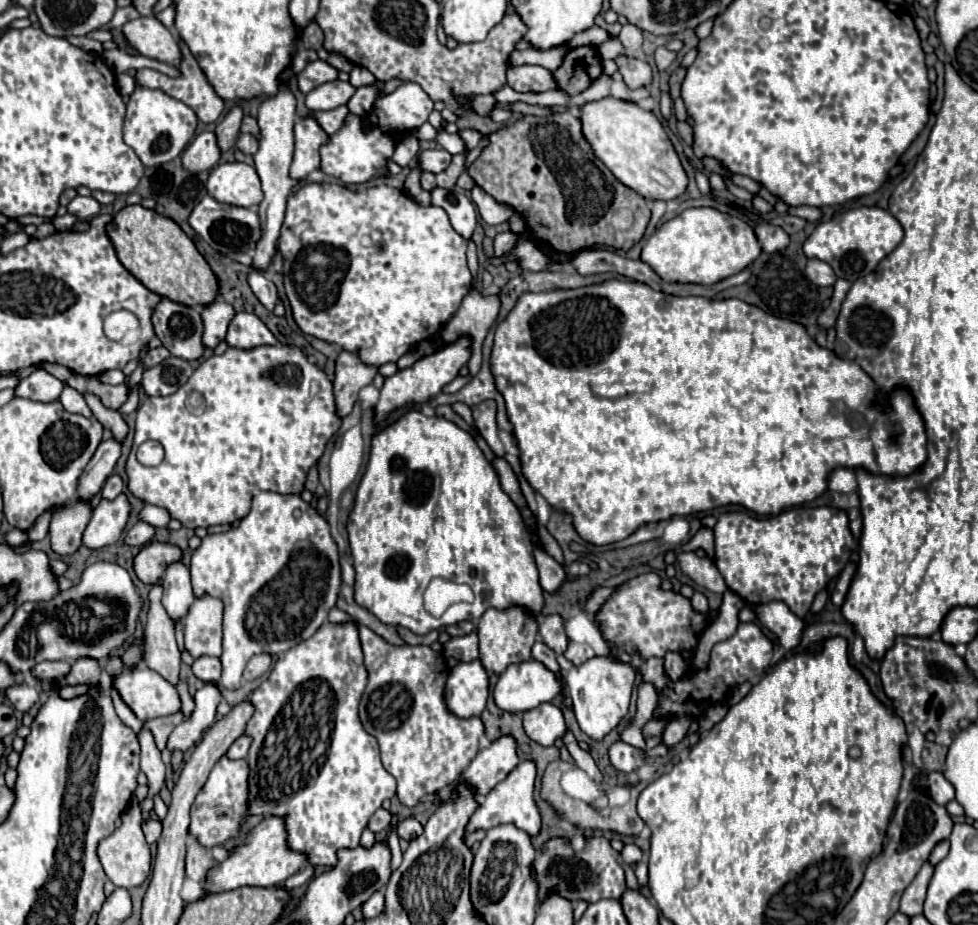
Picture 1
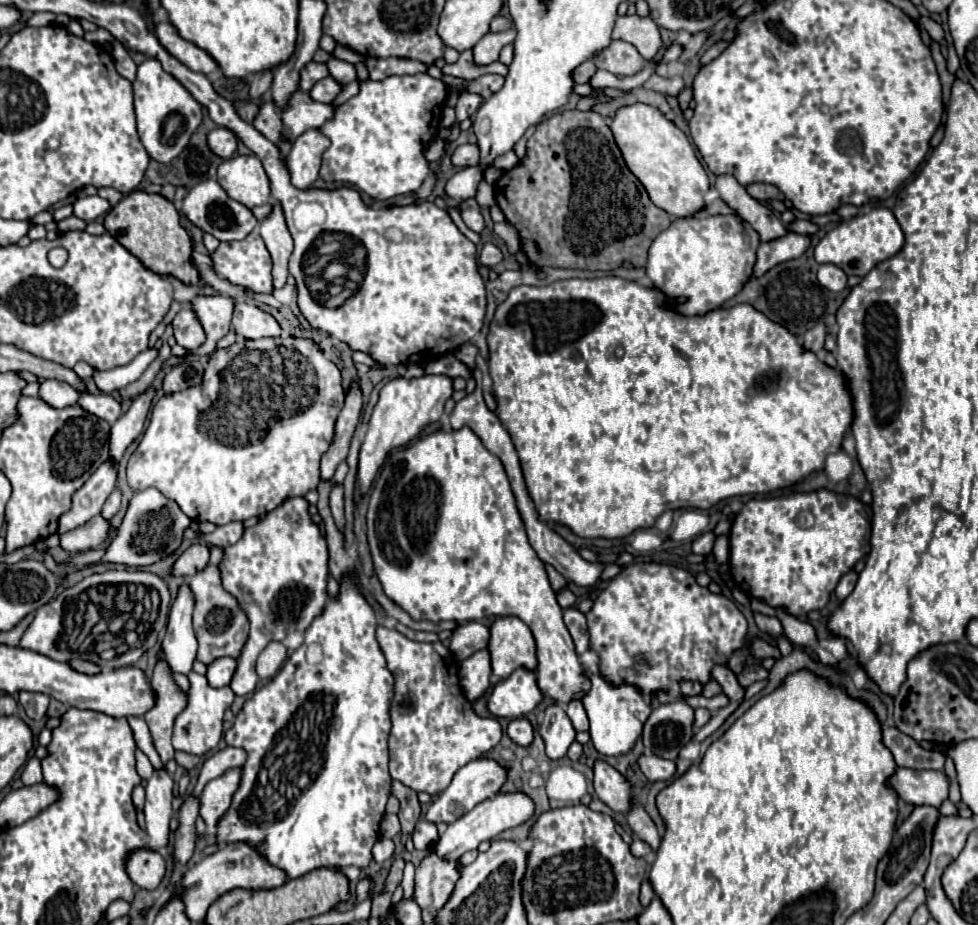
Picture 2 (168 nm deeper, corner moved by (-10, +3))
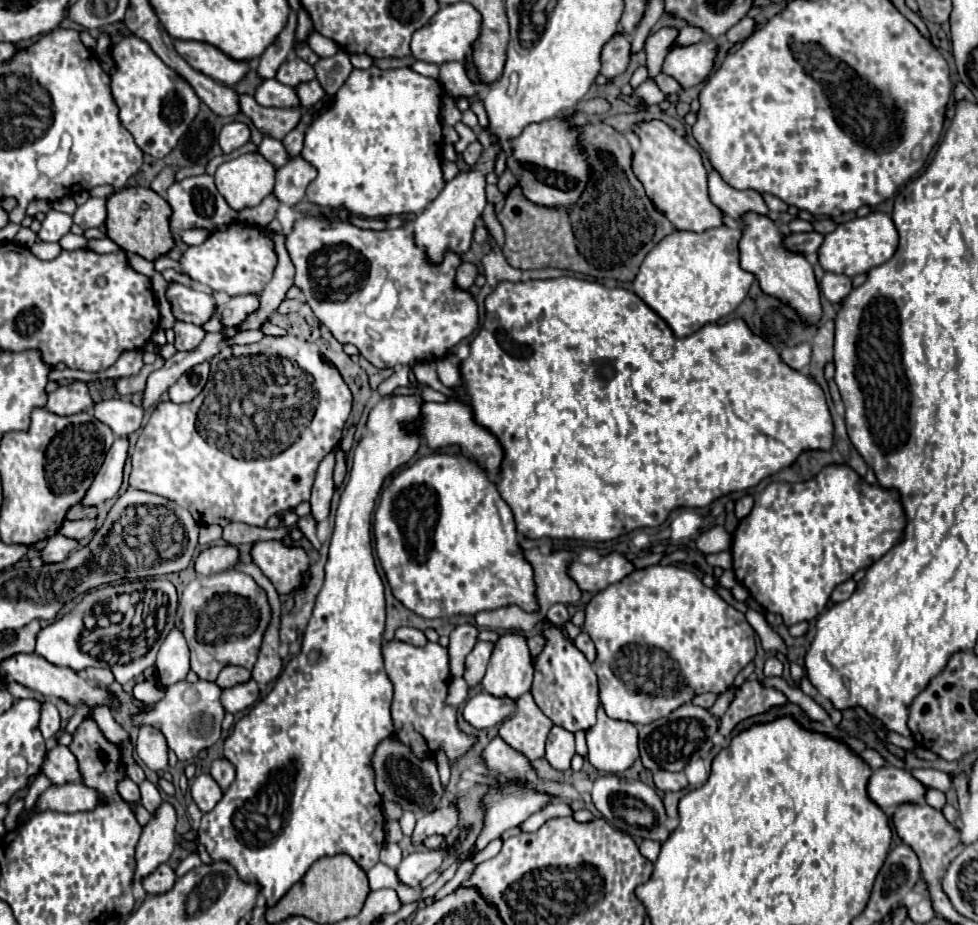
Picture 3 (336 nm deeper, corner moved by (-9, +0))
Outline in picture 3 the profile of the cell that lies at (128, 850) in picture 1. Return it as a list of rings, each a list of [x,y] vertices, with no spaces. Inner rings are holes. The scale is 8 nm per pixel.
[[[162,863],[154,873],[150,873],[150,877],[142,879],[142,887],[150,895],[158,895],[158,893],[166,893],[174,885],[174,881],[176,881],[174,871],[170,869],[170,865]]]

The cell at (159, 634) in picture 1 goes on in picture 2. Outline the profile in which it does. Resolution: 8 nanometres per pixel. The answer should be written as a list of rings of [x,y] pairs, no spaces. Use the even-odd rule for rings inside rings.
[[[159,652],[155,672],[151,678],[151,690],[155,696],[153,708],[143,716],[143,720],[149,726],[155,750],[159,752],[163,762],[169,762],[175,754],[171,746],[171,726],[175,722],[175,714],[183,710],[183,702],[187,702],[185,692],[177,688],[177,684],[171,678],[171,668],[167,662],[163,662],[163,654]]]

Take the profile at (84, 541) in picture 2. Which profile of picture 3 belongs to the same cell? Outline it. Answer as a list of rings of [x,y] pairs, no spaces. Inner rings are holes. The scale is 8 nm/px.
[[[56,533],[54,537],[48,539],[46,547],[42,549],[42,559],[46,563],[60,563],[64,561],[70,551],[74,551],[78,547],[78,539],[72,539],[72,537],[66,537],[62,533]]]

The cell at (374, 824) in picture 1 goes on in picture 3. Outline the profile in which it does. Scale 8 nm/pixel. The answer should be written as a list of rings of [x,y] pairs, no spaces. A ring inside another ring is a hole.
[[[388,821],[386,823],[386,841],[390,843],[398,843],[402,839],[402,829],[398,821]]]

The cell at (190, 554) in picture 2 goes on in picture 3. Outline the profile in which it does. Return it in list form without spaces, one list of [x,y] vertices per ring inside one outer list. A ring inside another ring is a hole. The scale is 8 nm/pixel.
[[[220,545],[220,547],[208,547],[200,551],[194,569],[198,575],[212,575],[230,569],[238,561],[238,551],[232,545]]]

